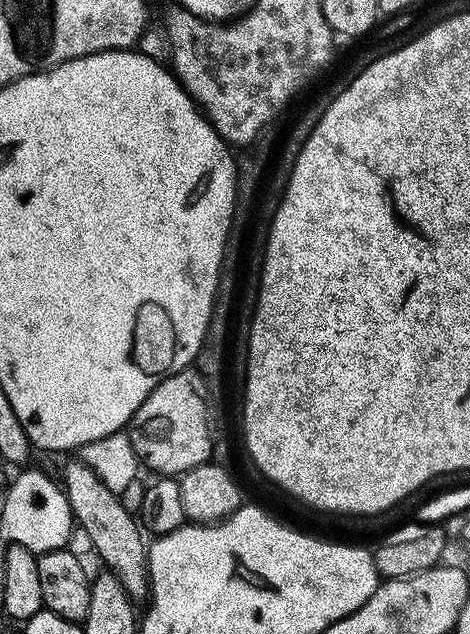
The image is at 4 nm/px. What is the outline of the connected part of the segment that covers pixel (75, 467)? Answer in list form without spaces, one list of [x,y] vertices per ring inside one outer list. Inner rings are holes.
[[[79,460],[65,464],[62,487],[65,496],[68,497],[75,525],[80,530],[84,529],[85,536],[92,541],[93,548],[100,553],[101,560],[108,565],[105,567],[121,582],[122,588],[133,603],[147,603],[150,597],[148,584],[149,543],[144,542],[145,531],[134,514],[123,506],[121,495],[106,488],[102,480],[95,475],[94,469]]]

